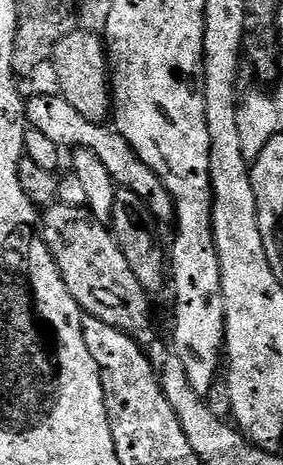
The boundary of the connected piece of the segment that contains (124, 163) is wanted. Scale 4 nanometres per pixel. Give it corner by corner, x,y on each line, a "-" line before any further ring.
35,93
27,96
25,103
26,123
29,128
41,131
46,138
52,139
52,143
56,143
63,150
73,151
77,148
86,148
93,151
104,167
108,168
118,189
127,189
140,195
140,199
150,210
150,215
155,222
174,221
174,198
170,196
156,173
135,155
134,149
116,129
84,118
80,111
76,111
76,107
72,107
72,103
68,103
68,99
60,95

